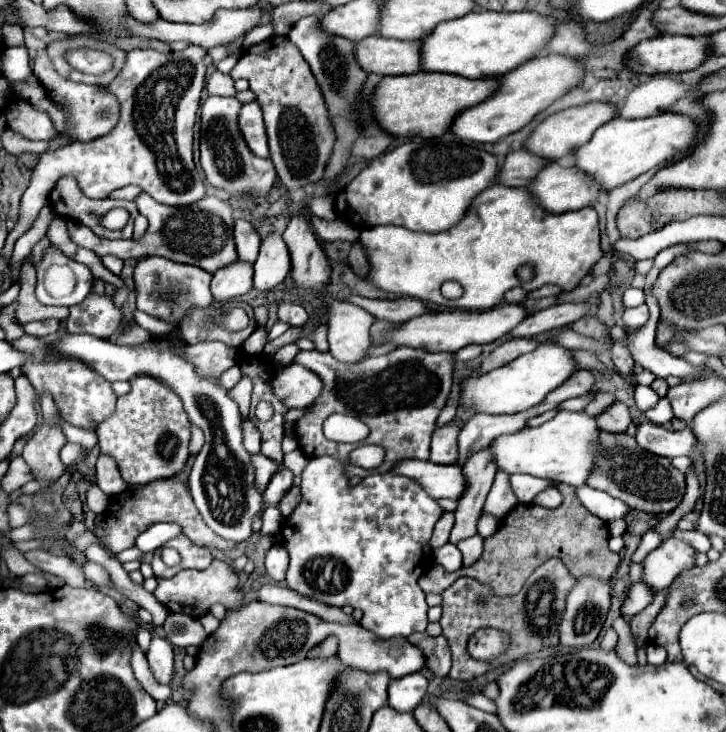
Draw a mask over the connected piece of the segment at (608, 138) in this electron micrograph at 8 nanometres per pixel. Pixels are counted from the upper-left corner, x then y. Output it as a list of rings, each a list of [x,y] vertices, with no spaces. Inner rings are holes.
[[[670,112],[640,120],[626,120],[618,116],[600,126],[592,138],[574,152],[574,164],[576,168],[584,170],[584,174],[588,174],[604,192],[610,192],[654,166],[664,166],[666,160],[686,150],[694,140],[696,128],[698,126],[690,122],[690,118]]]

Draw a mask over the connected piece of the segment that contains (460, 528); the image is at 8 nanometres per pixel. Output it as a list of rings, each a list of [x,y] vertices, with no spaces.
[[[484,448],[468,458],[462,472],[466,480],[466,490],[460,496],[458,508],[454,512],[456,522],[450,532],[450,544],[458,544],[460,540],[476,534],[476,524],[482,514],[486,494],[490,492],[490,486],[496,476],[496,466],[490,458],[490,452]]]

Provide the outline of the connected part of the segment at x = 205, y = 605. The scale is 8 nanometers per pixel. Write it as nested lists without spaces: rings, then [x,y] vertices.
[[[212,560],[212,564],[204,570],[180,570],[172,578],[158,578],[156,600],[172,612],[184,612],[198,618],[200,614],[206,614],[208,608],[216,602],[224,604],[228,610],[238,608],[242,604],[242,592],[238,588],[238,576],[230,568],[230,564],[222,560]]]

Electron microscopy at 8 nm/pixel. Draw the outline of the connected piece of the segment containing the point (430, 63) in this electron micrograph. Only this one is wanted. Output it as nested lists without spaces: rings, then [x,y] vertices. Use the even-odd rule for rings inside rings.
[[[468,12],[462,18],[440,22],[420,48],[424,72],[446,72],[464,78],[500,78],[522,62],[538,56],[554,34],[554,18],[536,12]]]

